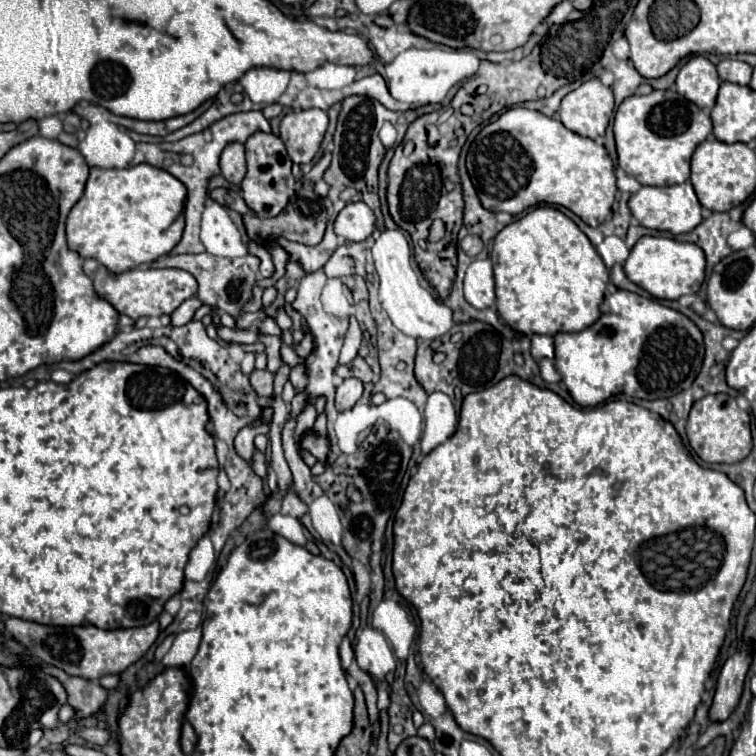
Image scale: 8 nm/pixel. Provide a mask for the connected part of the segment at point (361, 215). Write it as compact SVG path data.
M362 202L346 204L346 208L342 208L342 212L338 214L338 218L334 222L336 234L350 242L366 240L372 234L374 226L376 226L376 216Z

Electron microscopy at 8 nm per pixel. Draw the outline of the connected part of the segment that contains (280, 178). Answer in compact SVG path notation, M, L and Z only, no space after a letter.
M256 132L246 140L246 162L248 162L248 172L240 184L242 196L250 210L258 218L272 218L284 210L288 204L290 196L294 194L294 176L292 176L292 160L286 154L284 142L276 134L266 134L266 132Z

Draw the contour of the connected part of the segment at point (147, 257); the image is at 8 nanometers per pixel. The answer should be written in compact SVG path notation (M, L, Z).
M138 164L124 170L92 168L84 196L66 220L68 246L82 258L94 258L110 272L122 274L168 254L182 238L186 186L170 172Z

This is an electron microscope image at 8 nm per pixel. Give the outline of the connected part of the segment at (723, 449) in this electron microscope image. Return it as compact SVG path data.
M710 394L694 402L690 410L690 418L686 422L686 434L692 450L704 462L726 462L734 464L744 460L752 450L752 436L750 436L750 416L742 412L736 400L728 394Z

